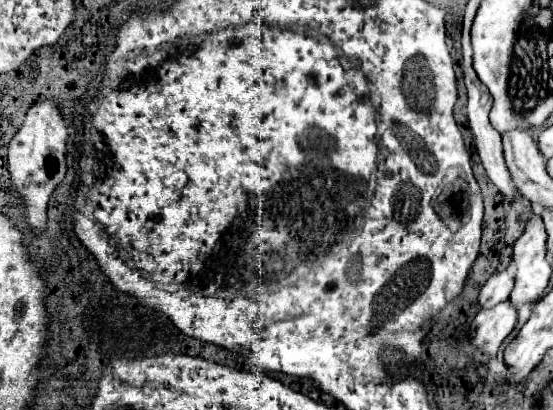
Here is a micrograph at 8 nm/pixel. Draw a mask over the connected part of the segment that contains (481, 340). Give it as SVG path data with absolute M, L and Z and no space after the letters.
M508 300L490 310L480 310L474 318L470 344L476 346L480 352L488 354L490 358L494 358L504 338L514 330L516 322L518 312L512 308Z

